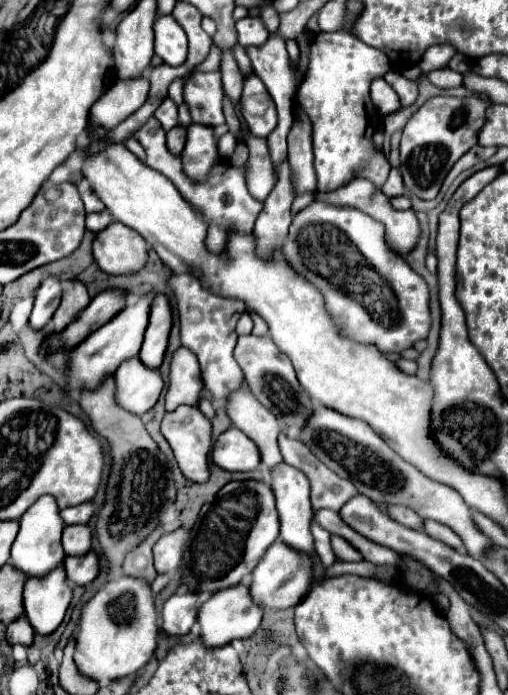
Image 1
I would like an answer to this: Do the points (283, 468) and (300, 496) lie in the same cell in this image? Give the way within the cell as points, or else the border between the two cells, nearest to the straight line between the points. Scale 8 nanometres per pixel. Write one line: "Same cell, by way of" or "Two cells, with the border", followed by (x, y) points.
Same cell, by way of (291, 482)

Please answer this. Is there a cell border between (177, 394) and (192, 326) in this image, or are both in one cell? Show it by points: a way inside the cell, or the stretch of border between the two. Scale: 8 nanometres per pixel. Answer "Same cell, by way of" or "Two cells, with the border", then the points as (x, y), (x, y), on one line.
Two cells, with the border (182, 346), (190, 349), (198, 358), (205, 389)

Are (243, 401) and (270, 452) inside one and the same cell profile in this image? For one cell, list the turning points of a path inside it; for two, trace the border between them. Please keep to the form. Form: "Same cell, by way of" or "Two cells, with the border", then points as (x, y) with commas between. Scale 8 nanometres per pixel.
Same cell, by way of (258, 427)

